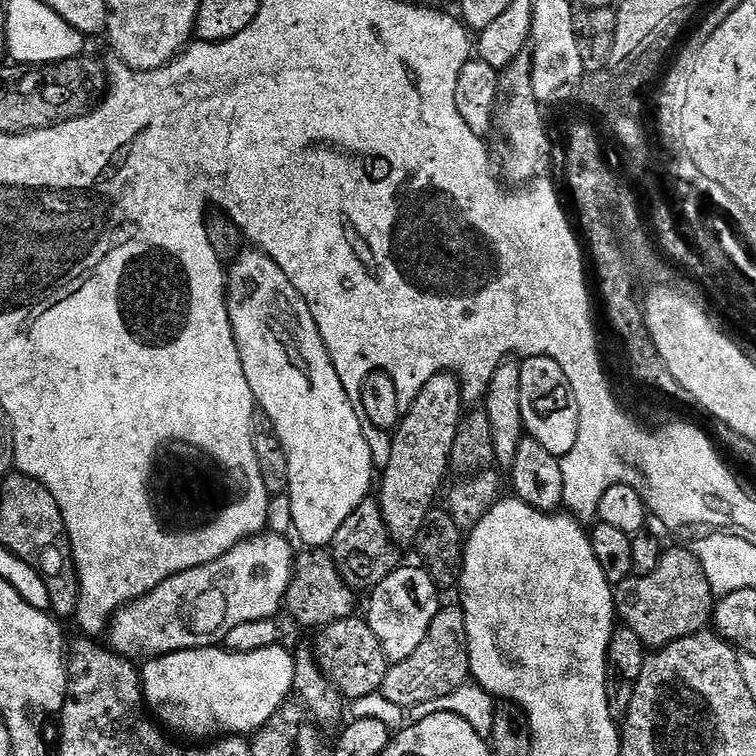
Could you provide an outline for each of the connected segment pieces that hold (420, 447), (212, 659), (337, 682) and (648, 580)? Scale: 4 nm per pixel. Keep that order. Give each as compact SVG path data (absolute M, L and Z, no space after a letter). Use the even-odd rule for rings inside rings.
M455 373L432 375L403 413L400 425L393 433L390 458L378 476L378 503L392 543L397 546L415 545L418 530L422 530L422 522L426 522L426 514L437 503L440 487L441 492L445 487L444 475L450 472L454 439L465 404L463 385Z
M223 646L191 648L181 652L171 652L147 661L140 672L140 686L144 691L147 711L169 733L180 736L197 736L197 741L209 738L255 734L279 708L289 703L293 695L294 666L293 653L284 646L254 650L250 654L229 652Z
M353 614L345 620L335 620L319 633L314 645L316 661L321 671L336 687L345 701L364 700L381 691L384 679L390 667L390 661L382 650L378 638L374 638L374 630L370 630L367 619Z
M675 547L669 552L661 551L658 566L650 574L633 574L614 588L617 617L623 627L638 634L648 650L664 648L670 642L705 631L714 616L714 593L702 562L689 548Z

